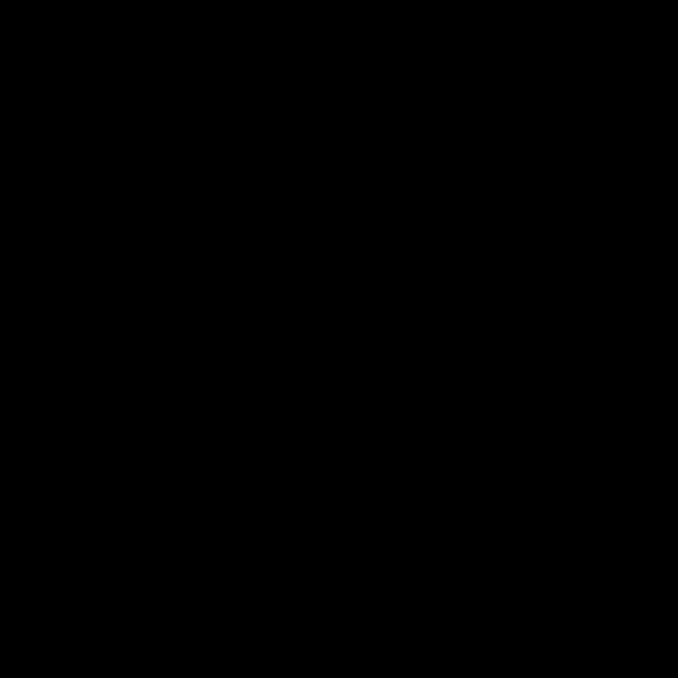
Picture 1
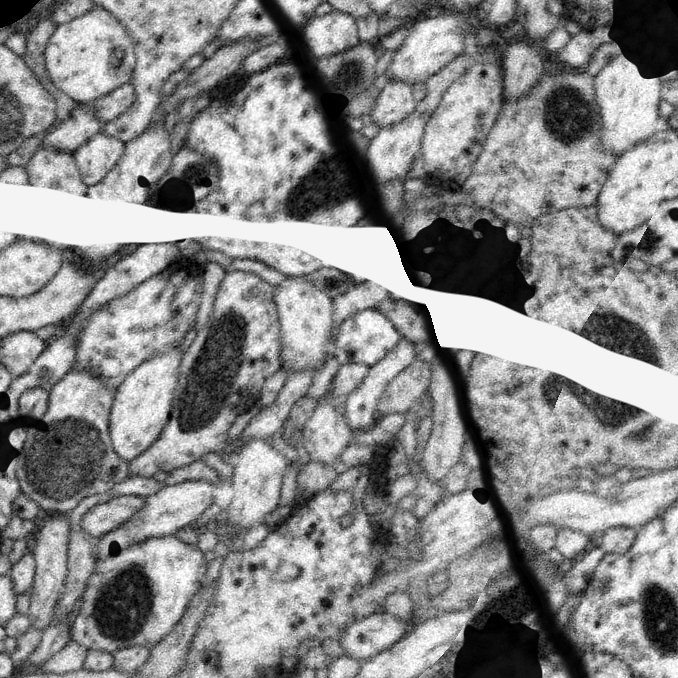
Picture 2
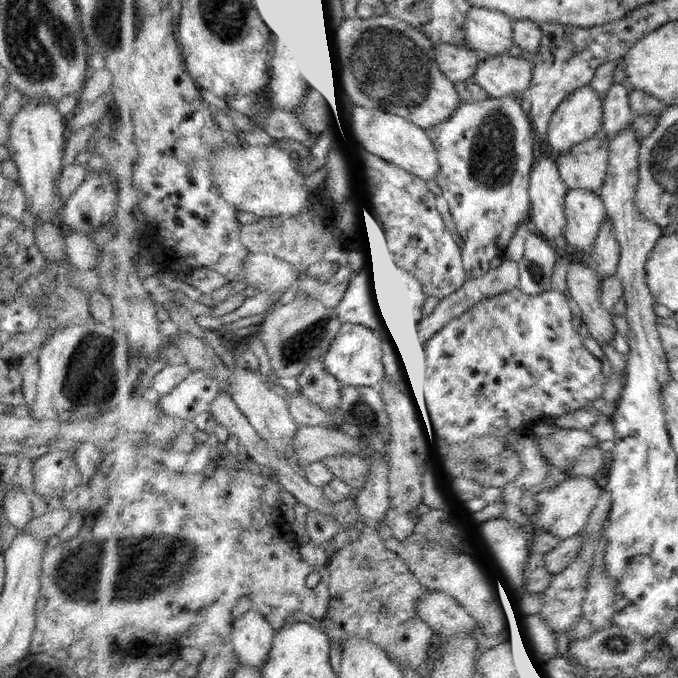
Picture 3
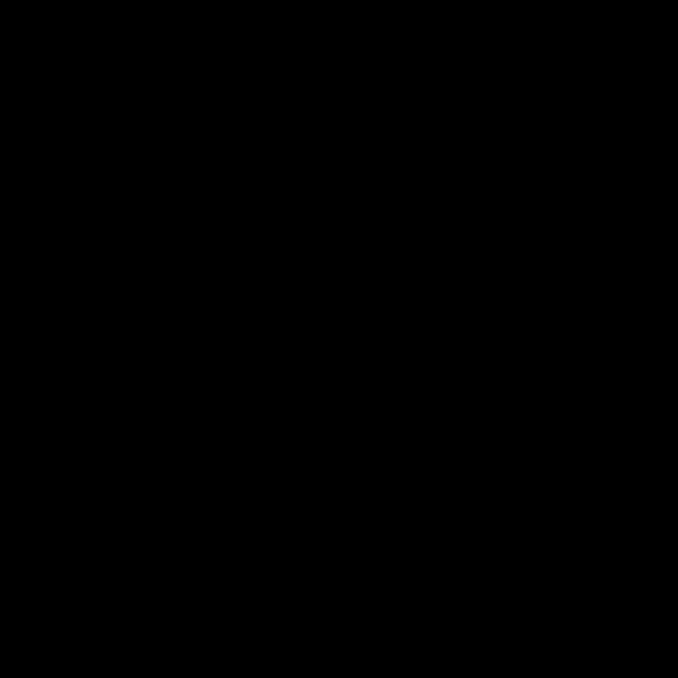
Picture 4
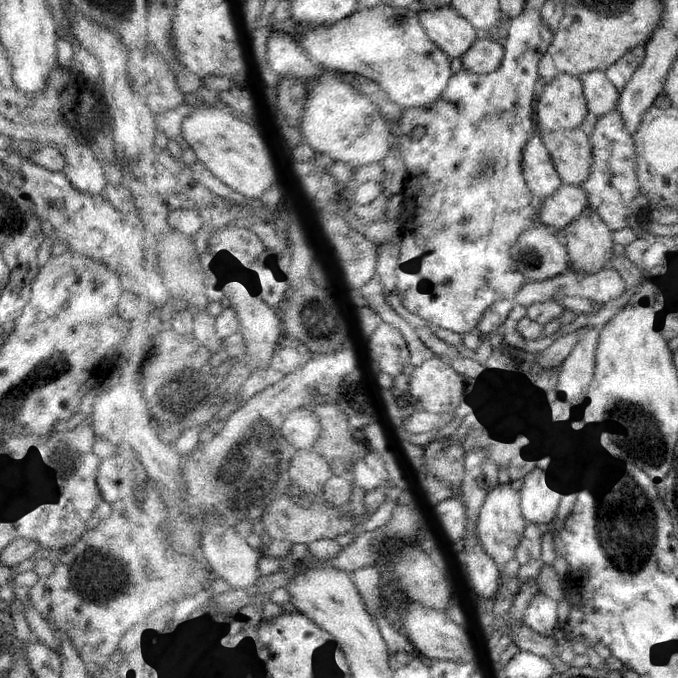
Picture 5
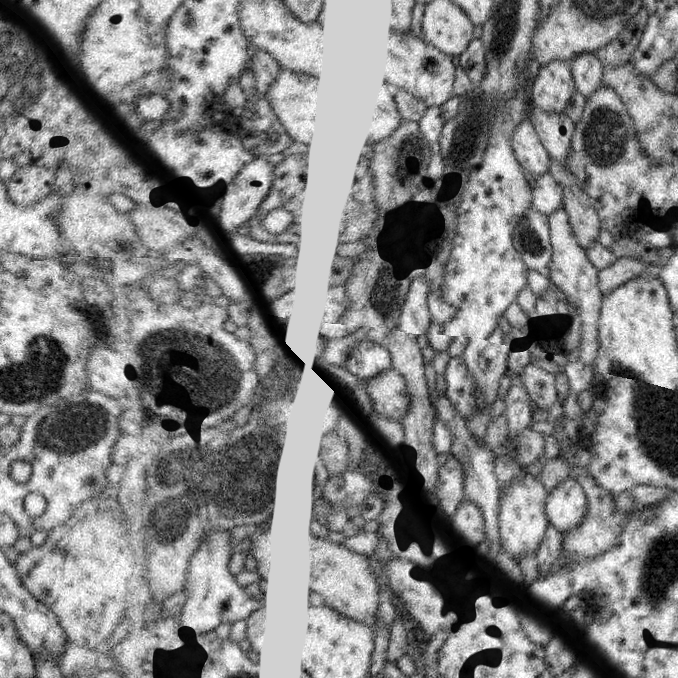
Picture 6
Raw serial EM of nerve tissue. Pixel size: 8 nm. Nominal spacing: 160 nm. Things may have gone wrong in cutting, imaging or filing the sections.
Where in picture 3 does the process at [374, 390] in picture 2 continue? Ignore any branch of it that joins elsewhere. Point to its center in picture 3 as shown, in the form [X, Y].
[317, 383]

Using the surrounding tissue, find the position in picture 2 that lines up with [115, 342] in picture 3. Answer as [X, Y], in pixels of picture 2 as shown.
[463, 549]

